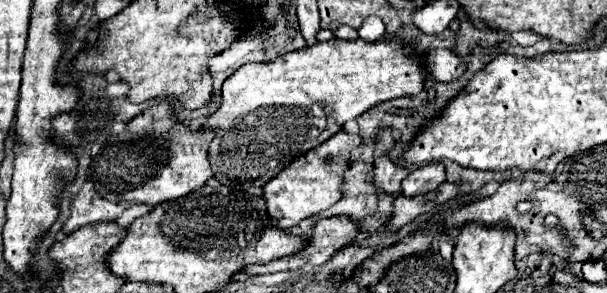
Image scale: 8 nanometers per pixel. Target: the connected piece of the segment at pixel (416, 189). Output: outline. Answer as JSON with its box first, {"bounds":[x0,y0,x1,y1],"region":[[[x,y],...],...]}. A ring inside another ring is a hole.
{"bounds":[402,162,446,196],"region":[[[442,162],[426,164],[408,174],[408,178],[402,180],[402,194],[404,196],[418,196],[436,190],[446,180],[446,168]]]}

